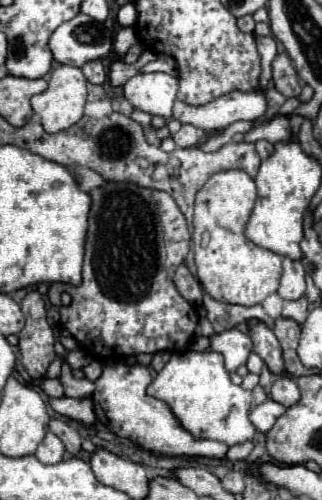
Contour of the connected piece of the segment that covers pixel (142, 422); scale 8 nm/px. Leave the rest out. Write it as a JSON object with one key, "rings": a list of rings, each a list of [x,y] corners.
{"rings":[[[105,363],[101,377],[95,381],[95,393],[93,393],[93,405],[97,417],[119,437],[127,437],[153,453],[173,455],[173,457],[225,459],[229,447],[219,441],[195,439],[191,433],[187,433],[163,401],[155,397],[147,397],[145,389],[149,383],[151,383],[151,375],[149,369],[143,365]]]}

